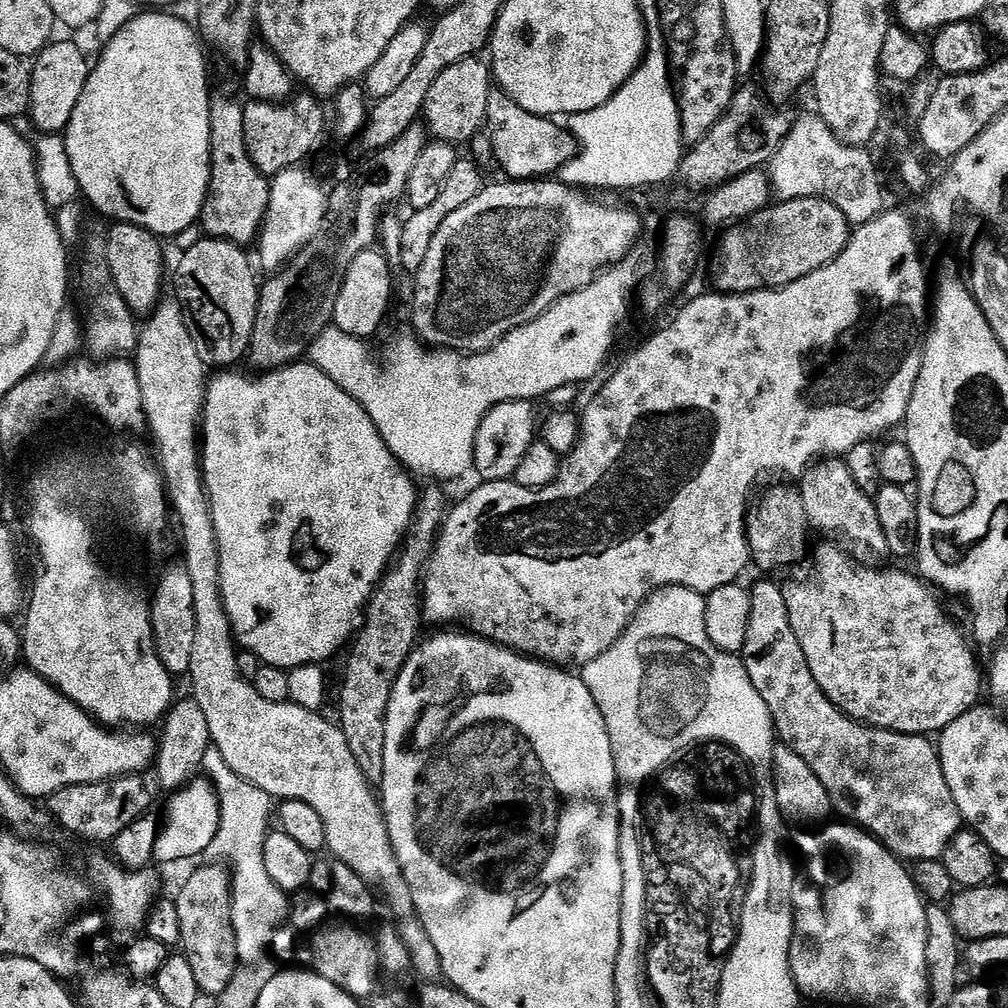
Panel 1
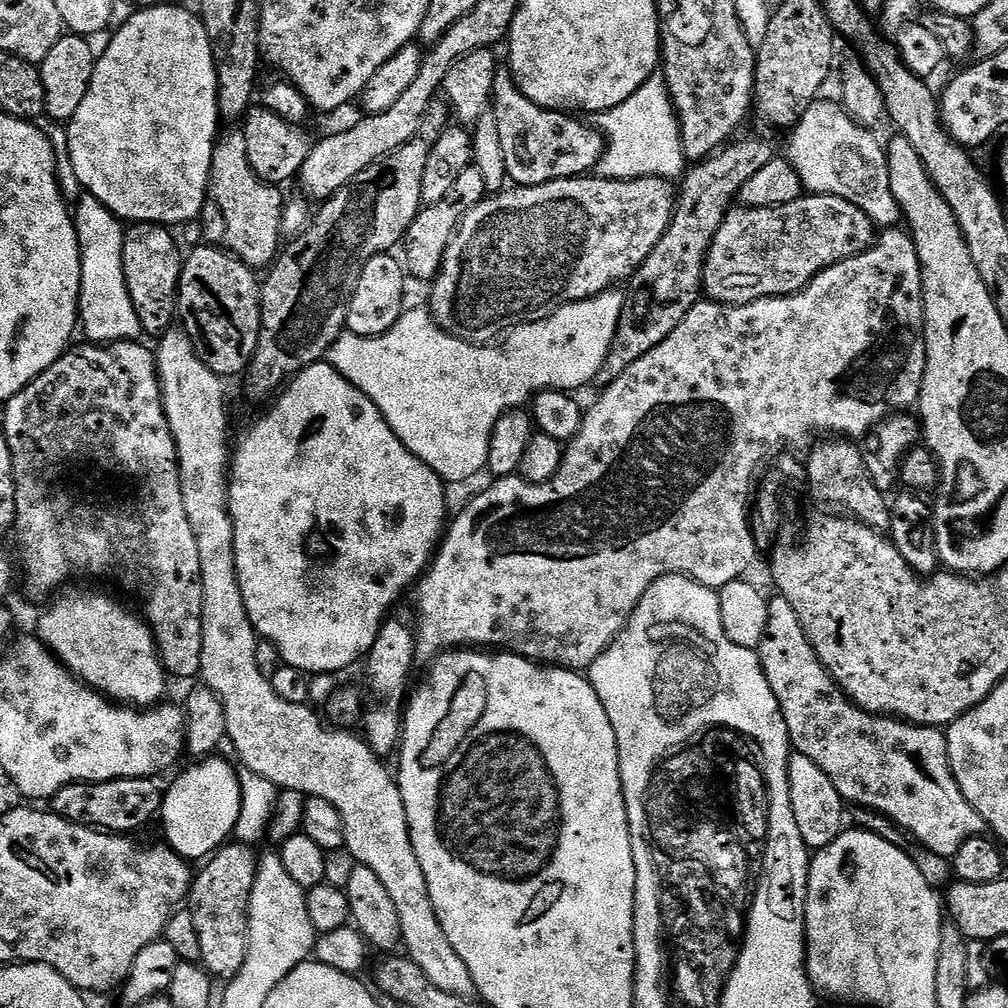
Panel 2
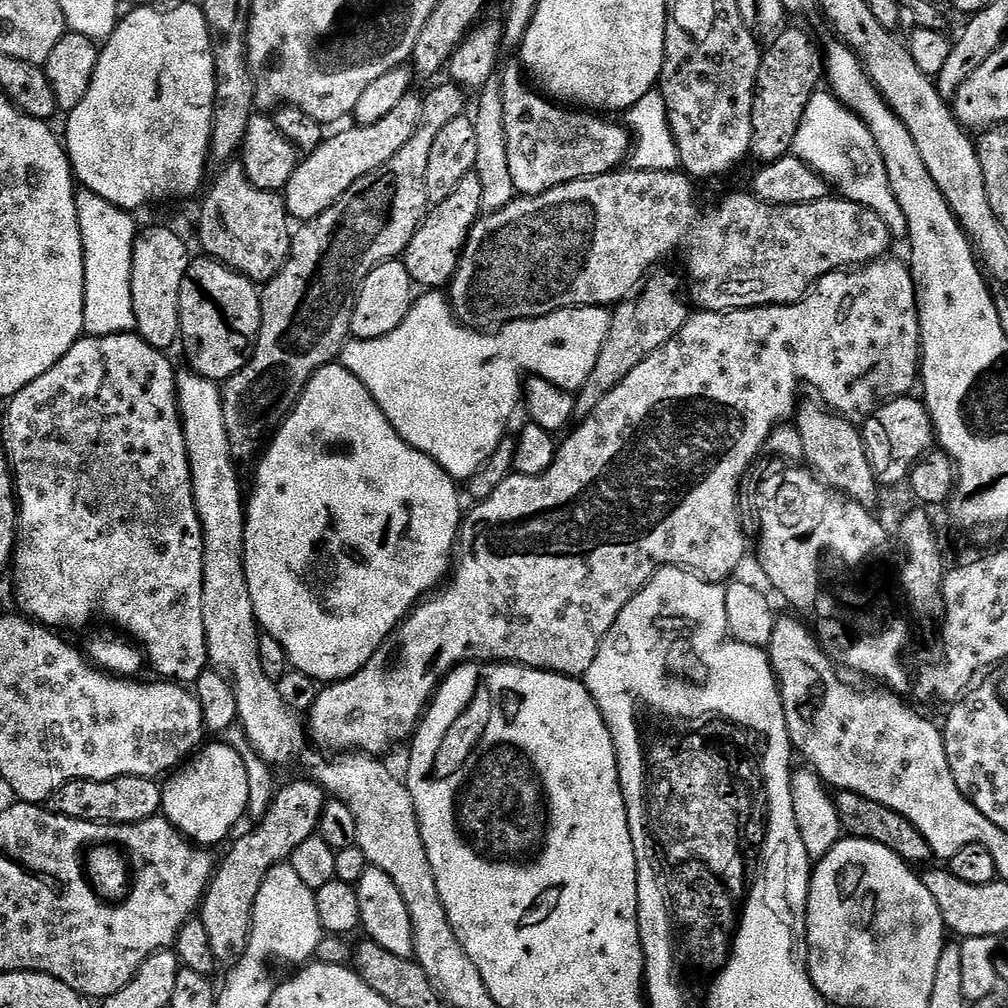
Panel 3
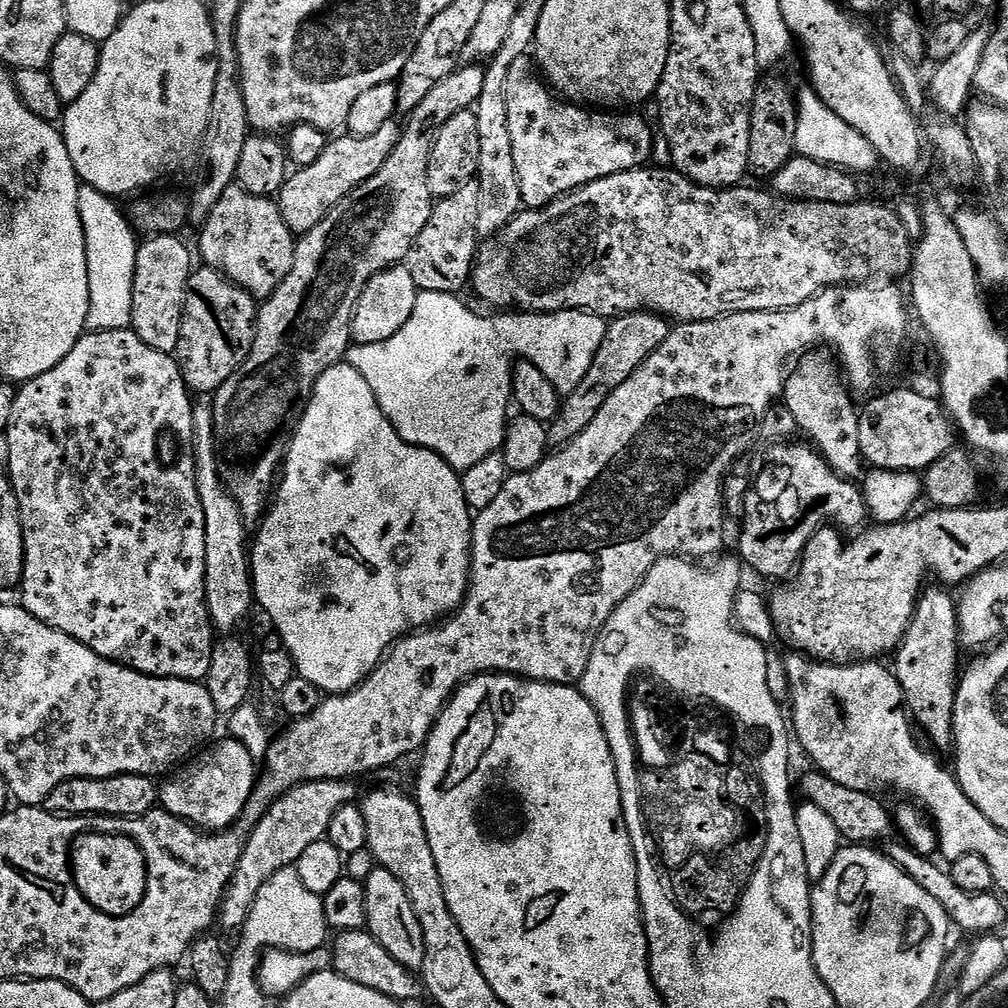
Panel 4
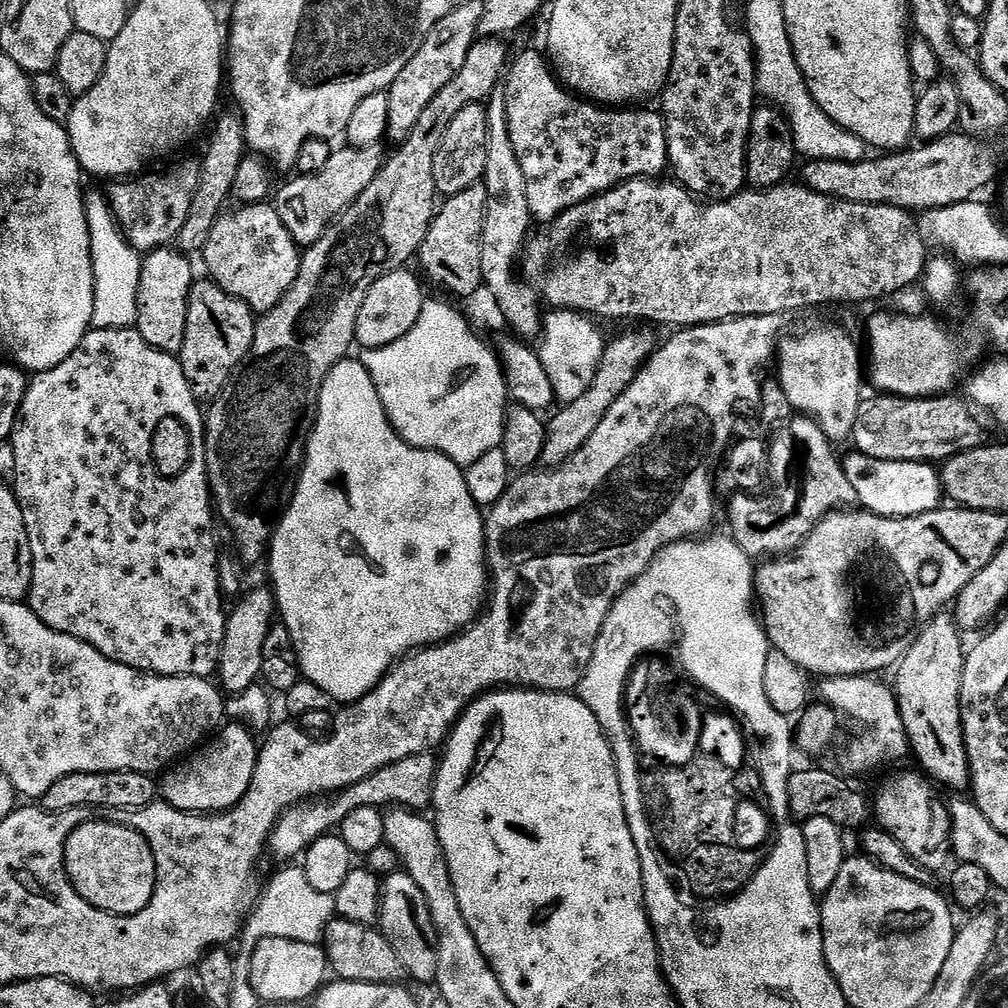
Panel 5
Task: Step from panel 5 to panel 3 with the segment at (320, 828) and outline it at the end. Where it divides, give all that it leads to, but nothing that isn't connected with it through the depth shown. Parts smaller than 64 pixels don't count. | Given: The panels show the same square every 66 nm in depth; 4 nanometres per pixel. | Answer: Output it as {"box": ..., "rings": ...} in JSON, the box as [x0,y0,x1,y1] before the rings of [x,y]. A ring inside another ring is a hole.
{"box":[198,780,326,962],"rings":[[[296,780],[293,784],[280,784],[264,816],[255,821],[256,829],[245,836],[237,835],[231,841],[232,849],[225,854],[224,861],[221,859],[217,863],[198,909],[198,920],[205,927],[210,948],[218,962],[235,962],[244,955],[252,934],[255,896],[263,879],[272,867],[291,861],[294,850],[298,850],[302,842],[317,835],[325,803],[326,793],[315,782]]]}

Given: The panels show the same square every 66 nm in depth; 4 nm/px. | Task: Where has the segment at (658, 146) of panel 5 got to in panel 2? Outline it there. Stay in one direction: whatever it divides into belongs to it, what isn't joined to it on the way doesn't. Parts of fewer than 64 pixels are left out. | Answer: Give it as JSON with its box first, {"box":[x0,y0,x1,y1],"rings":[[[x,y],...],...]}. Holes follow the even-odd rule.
{"box":[494,75,606,188],"rings":[[[497,75],[494,89],[494,111],[498,138],[502,142],[502,158],[506,162],[508,180],[513,185],[529,188],[530,186],[542,186],[546,182],[555,180],[575,180],[591,173],[597,167],[606,149],[604,136],[591,123],[590,125],[583,124],[580,121],[583,119],[575,115],[567,112],[552,112],[549,108],[530,102],[530,98],[523,96],[513,84],[511,75]]]}

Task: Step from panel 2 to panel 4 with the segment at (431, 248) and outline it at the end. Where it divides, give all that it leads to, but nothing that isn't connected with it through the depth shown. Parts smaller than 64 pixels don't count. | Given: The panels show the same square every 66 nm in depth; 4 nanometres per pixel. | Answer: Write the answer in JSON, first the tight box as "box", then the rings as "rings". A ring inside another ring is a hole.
{"box":[406,183,478,293],"rings":[[[468,183],[453,196],[435,201],[430,222],[414,242],[406,266],[420,292],[463,293],[472,278],[472,266],[478,251],[478,187]]]}

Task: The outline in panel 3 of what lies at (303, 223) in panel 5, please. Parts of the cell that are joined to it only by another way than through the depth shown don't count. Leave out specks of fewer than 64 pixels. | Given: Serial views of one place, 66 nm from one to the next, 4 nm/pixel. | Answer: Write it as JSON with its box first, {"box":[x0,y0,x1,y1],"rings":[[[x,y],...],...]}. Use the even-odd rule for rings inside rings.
{"box":[282,95,421,222],"rings":[[[419,95],[404,96],[402,102],[398,102],[398,106],[394,106],[394,110],[386,114],[386,118],[382,118],[382,122],[351,126],[352,128],[337,136],[329,135],[313,152],[307,153],[297,163],[294,174],[282,193],[289,217],[293,221],[300,220],[299,222],[318,218],[323,212],[330,210],[330,206],[334,206],[338,198],[342,198],[342,194],[346,194],[346,190],[354,186],[354,182],[388,164],[390,158],[394,158],[394,154],[398,154],[398,150],[402,150],[402,146],[406,146],[406,142],[414,138],[414,130],[420,121],[421,103]]]}

